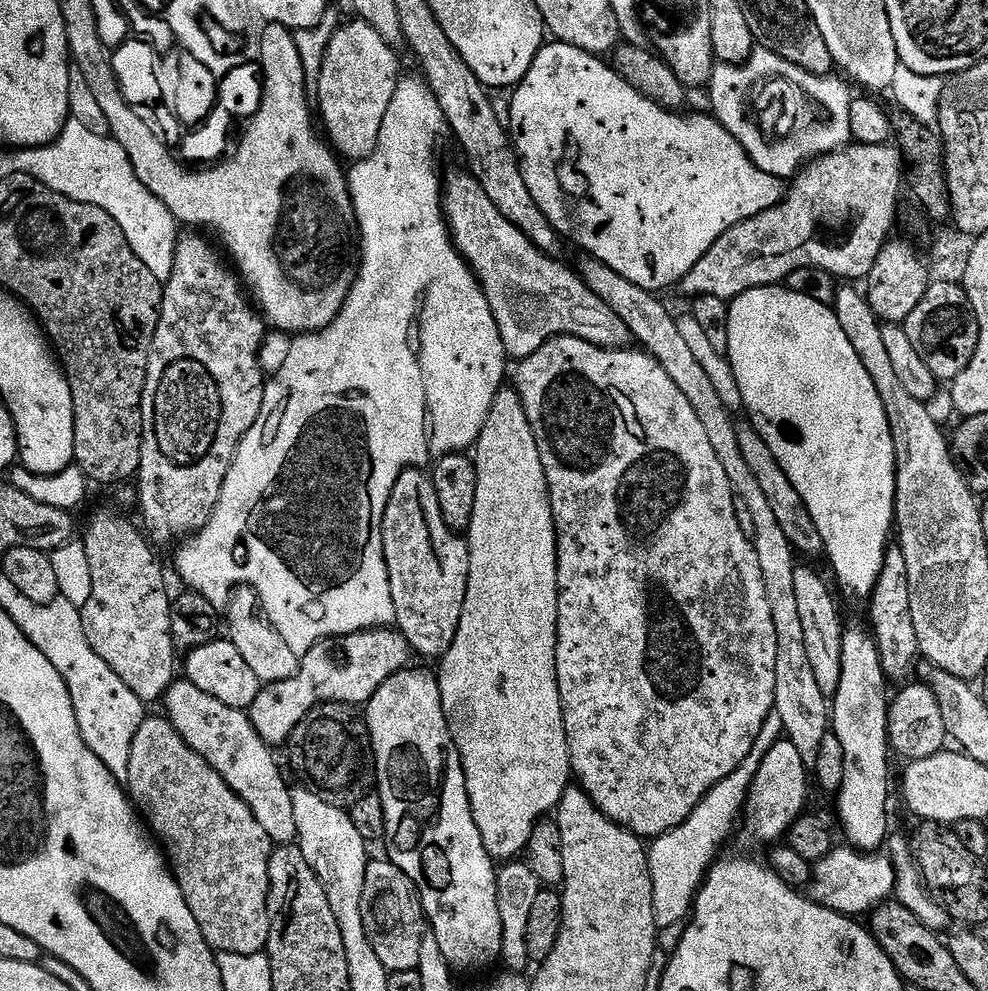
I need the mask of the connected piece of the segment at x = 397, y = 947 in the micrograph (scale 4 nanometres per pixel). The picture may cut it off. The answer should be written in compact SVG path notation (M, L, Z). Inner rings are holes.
M387 858L369 859L366 866L366 886L362 886L362 922L366 926L370 946L374 946L374 954L378 954L388 973L419 969L426 935L420 891L409 876L402 874L402 870Z

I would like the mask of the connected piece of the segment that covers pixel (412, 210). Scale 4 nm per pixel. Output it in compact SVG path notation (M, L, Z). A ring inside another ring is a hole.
M405 75L396 83L394 98L390 98L390 110L386 110L386 118L382 118L382 134L378 134L374 154L355 161L351 165L352 172L350 168L347 173L348 189L360 227L358 247L362 257L347 302L334 322L319 332L300 334L293 339L290 355L286 357L282 370L271 373L265 383L262 410L238 446L210 522L206 522L201 532L185 539L179 545L180 553L176 556L176 572L184 579L183 587L202 594L206 602L218 610L227 609L235 589L241 586L253 588L260 599L263 615L298 657L307 654L318 641L327 640L329 636L349 636L355 632L370 632L374 628L395 625L394 598L390 598L390 578L382 550L382 518L386 514L386 502L390 502L390 494L398 478L408 468L427 469L448 453L456 452L456 444L464 444L464 432L472 432L464 430L464 420L486 422L494 398L506 380L502 334L498 334L494 314L476 275L452 243L442 211L442 176L436 173L436 136L447 133L449 127L427 83L419 75L416 76Z

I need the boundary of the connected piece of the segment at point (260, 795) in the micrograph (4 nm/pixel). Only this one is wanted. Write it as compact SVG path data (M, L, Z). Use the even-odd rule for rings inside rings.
M186 678L177 679L168 687L162 707L176 733L223 778L230 790L239 794L246 806L250 806L273 845L293 843L298 830L298 822L294 822L293 789L288 788L280 773L280 764L272 753L275 751L258 738L258 730L254 730L247 711L226 706L226 702L218 702L218 698L210 698L210 694L202 694L202 690Z

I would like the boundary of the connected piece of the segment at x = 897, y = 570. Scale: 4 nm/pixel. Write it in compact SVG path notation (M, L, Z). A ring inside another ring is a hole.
M898 544L889 545L885 549L882 570L872 595L866 601L866 607L872 619L870 632L878 646L884 679L896 686L903 685L911 677L908 676L911 672L913 675L921 655L918 630L914 630L914 614L910 614L910 574L906 570L905 555Z

